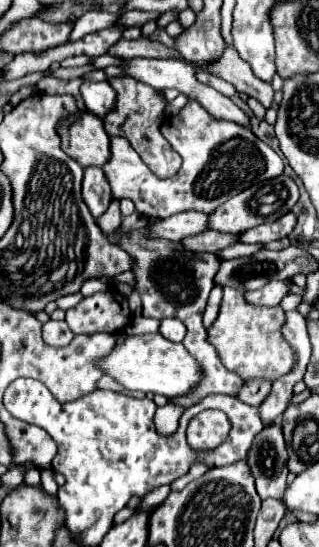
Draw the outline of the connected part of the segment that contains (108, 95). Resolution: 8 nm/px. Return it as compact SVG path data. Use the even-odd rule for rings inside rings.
M86 81L82 83L80 93L88 111L100 119L104 119L104 115L108 115L108 111L112 111L112 107L116 105L116 91L108 81L100 81L100 83Z

